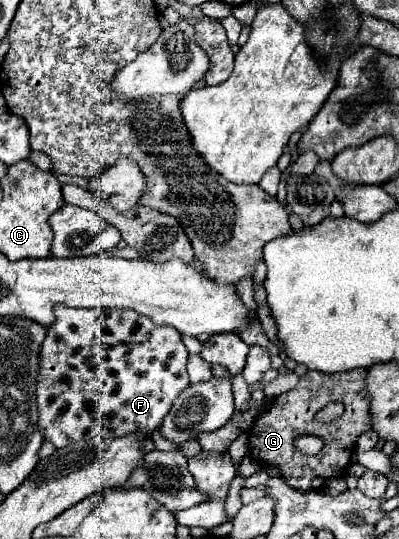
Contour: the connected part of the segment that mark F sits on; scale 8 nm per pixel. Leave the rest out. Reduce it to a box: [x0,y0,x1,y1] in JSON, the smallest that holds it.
[36,306,190,448]

